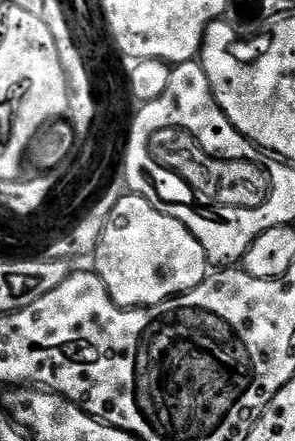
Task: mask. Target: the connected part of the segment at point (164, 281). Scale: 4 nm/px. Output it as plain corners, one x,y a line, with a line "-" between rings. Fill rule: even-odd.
122,195
119,203
111,211
107,223
103,227
103,235
97,244
97,250
91,254
92,268
103,279
111,299
124,309
148,309
158,307
173,297
181,297
187,291
204,283
211,266
199,239
179,223
179,219
171,219
171,215
163,215
147,199
136,195

